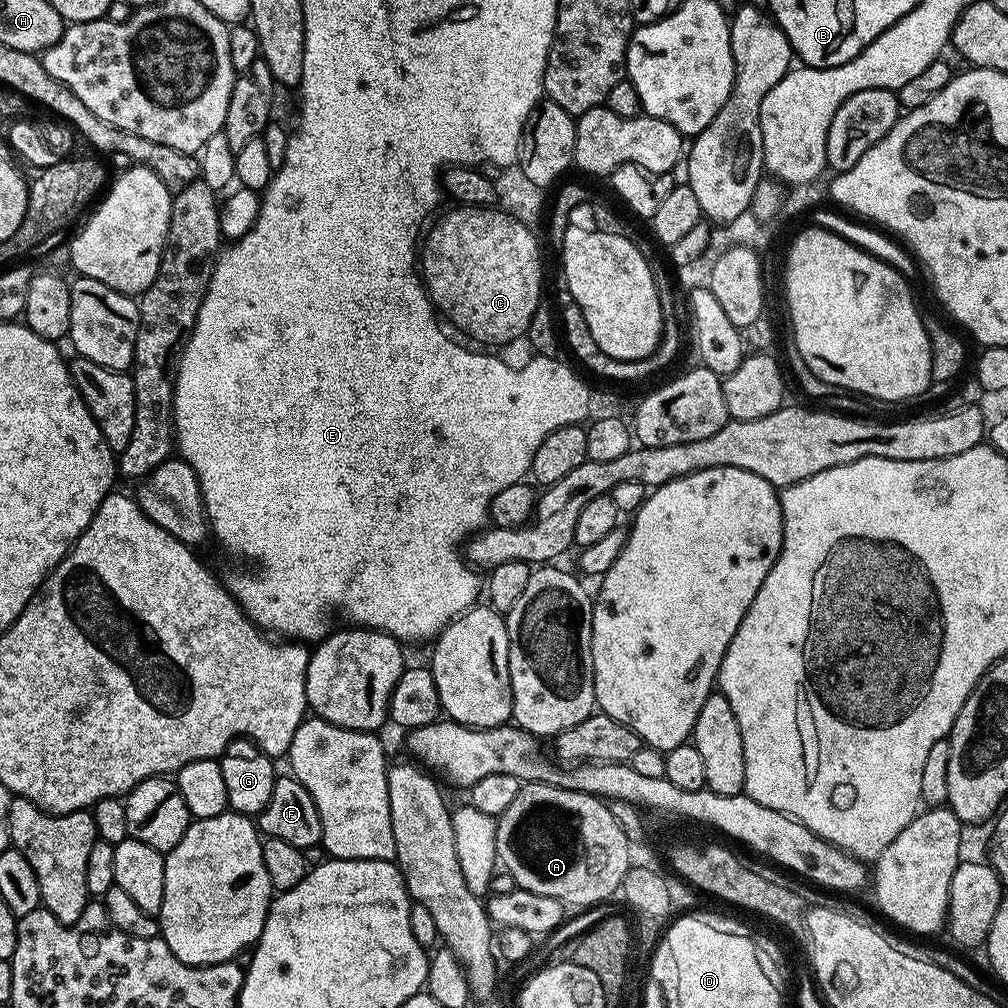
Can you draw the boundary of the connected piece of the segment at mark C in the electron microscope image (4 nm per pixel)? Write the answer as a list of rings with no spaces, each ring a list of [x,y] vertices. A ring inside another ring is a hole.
[[[467,206],[453,207],[453,212],[448,212],[432,229],[428,232],[428,241],[423,241],[422,255],[419,257],[418,264],[422,269],[422,279],[424,286],[428,290],[429,296],[432,297],[433,305],[437,309],[444,308],[444,312],[465,332],[468,336],[473,336],[476,340],[481,340],[484,344],[508,344],[511,340],[516,340],[527,333],[530,326],[530,318],[534,318],[534,310],[542,302],[540,296],[540,248],[536,245],[536,236],[531,227],[516,221],[514,217],[508,216],[507,213],[497,210],[492,206],[483,208],[469,208]]]

